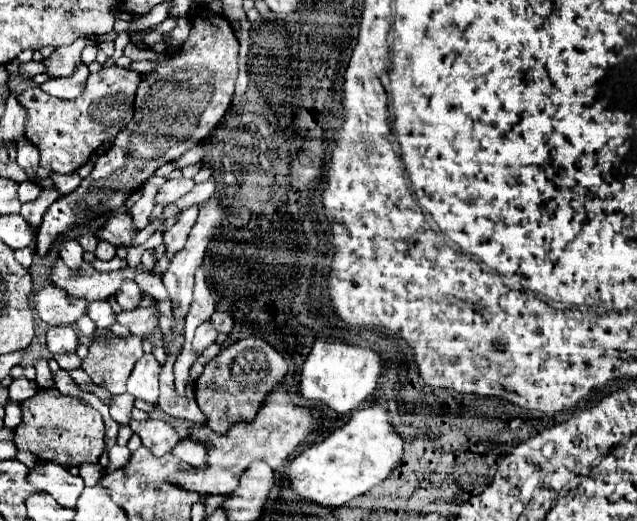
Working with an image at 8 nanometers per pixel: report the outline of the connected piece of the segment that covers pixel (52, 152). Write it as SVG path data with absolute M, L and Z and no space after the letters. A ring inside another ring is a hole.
M108 66L98 74L90 74L84 94L74 100L60 100L40 88L26 88L18 96L18 102L28 108L26 138L40 148L42 168L58 174L76 172L90 160L98 146L106 140L114 140L134 116L134 100L140 82L140 72Z

